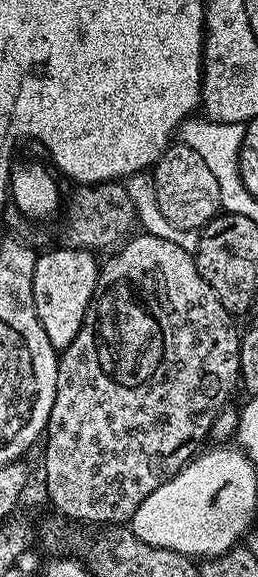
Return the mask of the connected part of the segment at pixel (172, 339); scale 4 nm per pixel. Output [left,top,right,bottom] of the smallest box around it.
[43,235,240,525]

